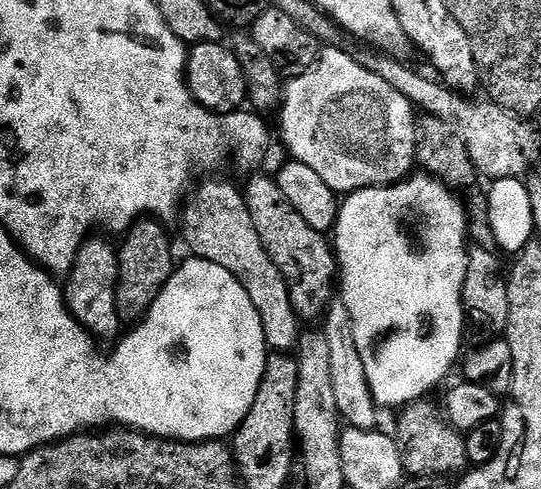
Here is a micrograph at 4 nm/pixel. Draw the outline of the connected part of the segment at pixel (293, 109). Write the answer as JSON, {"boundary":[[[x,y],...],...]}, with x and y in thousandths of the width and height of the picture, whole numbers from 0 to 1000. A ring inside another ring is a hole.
{"boundary":[[[604,96],[590,110],[590,121],[582,137],[567,149],[558,149],[555,157],[540,157],[529,168],[527,180],[519,190],[519,217],[523,225],[516,231],[516,280],[523,286],[523,297],[532,305],[536,319],[543,327],[564,333],[577,350],[586,350],[601,374],[623,399],[640,399],[656,395],[662,387],[688,387],[699,378],[732,378],[738,370],[762,360],[769,344],[767,327],[767,258],[771,254],[771,223],[762,211],[738,186],[730,186],[710,162],[701,160],[688,145],[677,143],[658,119],[647,108],[632,108],[636,102],[627,96]]]}

